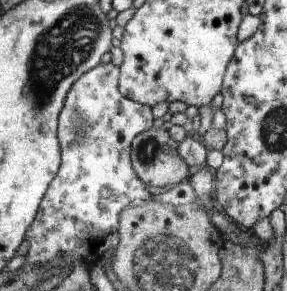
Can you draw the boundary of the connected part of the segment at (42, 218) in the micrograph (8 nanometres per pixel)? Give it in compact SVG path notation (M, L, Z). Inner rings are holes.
M101 62L99 66L86 72L77 82L67 96L65 106L59 116L59 142L61 142L61 169L51 183L50 189L43 198L33 224L27 230L26 240L30 247L26 260L43 262L59 262L55 266L60 271L74 264L90 266L102 257L114 254L120 243L120 217L127 206L139 207L141 204L155 202L156 195L151 194L151 185L135 172L131 160L132 147L135 137L151 129L155 118L153 108L127 98L120 90L121 68L113 62ZM59 256L68 256L64 262Z

